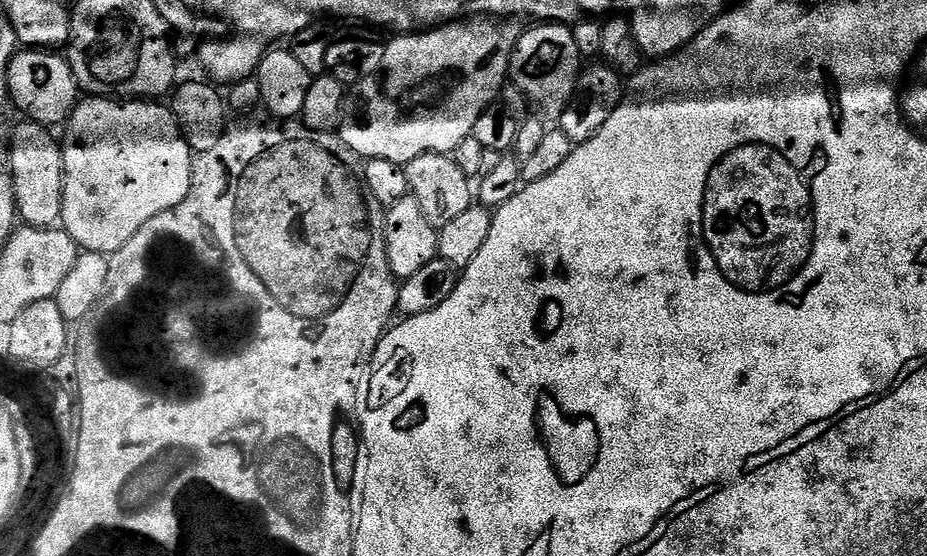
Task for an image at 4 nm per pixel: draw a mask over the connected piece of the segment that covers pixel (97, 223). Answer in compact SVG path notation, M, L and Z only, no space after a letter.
M95 94L84 99L72 109L63 129L64 193L60 224L83 251L111 254L126 246L150 218L178 206L186 198L192 181L194 153L171 107L163 108L160 105L163 103L148 98L112 100L116 98Z

